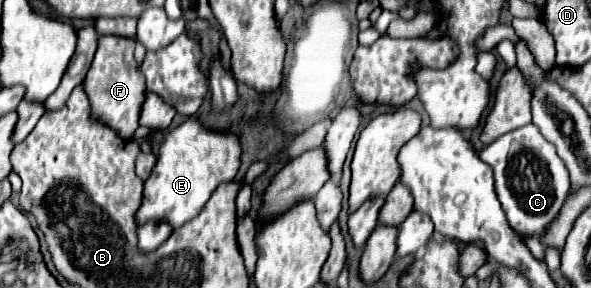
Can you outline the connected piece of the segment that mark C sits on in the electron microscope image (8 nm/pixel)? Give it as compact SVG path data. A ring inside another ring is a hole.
M525 125L501 135L476 153L495 173L497 199L503 205L511 229L521 235L545 235L569 193L569 173L555 153L555 145L551 145L535 125Z

